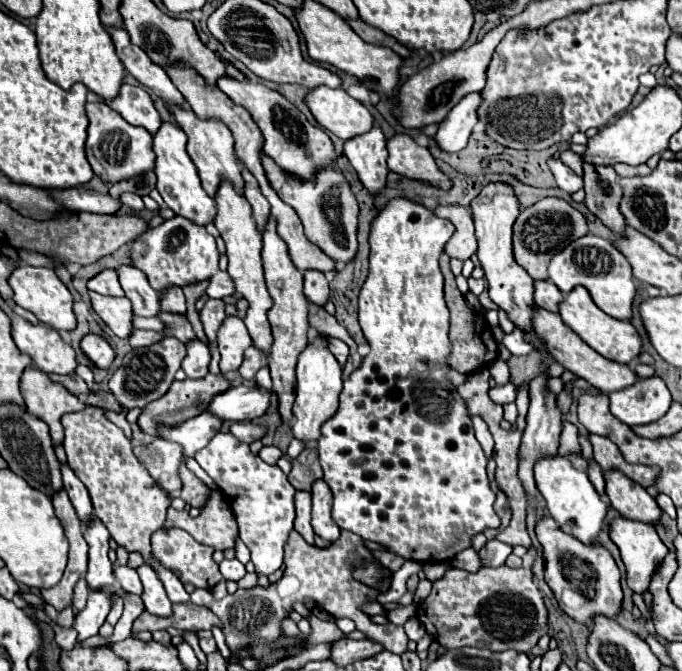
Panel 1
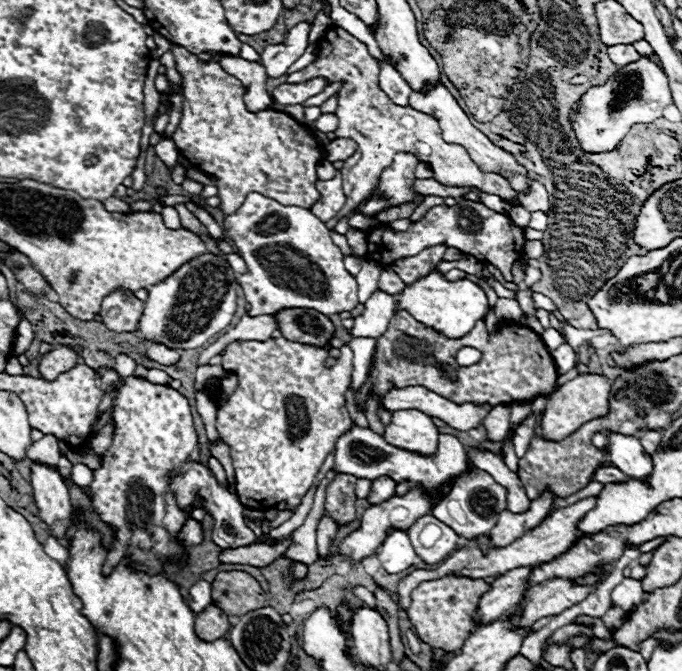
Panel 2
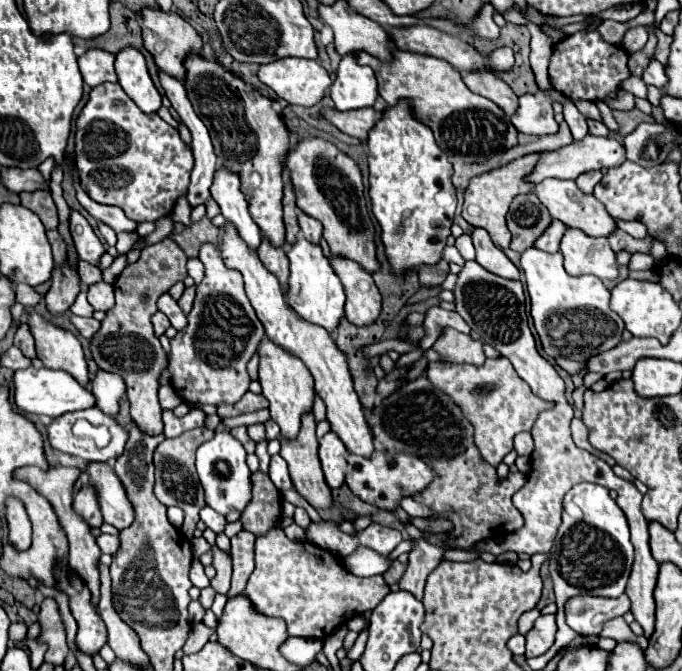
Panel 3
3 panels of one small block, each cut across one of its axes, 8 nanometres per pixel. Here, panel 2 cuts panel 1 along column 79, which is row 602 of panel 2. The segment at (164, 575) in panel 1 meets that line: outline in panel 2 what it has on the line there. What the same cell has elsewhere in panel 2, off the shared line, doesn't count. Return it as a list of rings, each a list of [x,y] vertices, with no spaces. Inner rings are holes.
[[[446,576],[440,580],[422,582],[412,592],[412,604],[408,608],[408,618],[414,624],[416,634],[422,638],[422,642],[426,642],[432,648],[458,652],[462,644],[466,642],[468,634],[472,634],[472,630],[476,628],[472,614],[478,606],[480,594],[484,594],[488,588],[490,584],[484,582],[482,578],[472,580],[472,578]]]

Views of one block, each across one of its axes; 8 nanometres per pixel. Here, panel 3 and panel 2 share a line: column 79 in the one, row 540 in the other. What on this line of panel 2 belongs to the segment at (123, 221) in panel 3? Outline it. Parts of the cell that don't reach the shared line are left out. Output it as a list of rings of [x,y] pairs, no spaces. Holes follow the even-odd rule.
[[[186,520],[180,534],[178,534],[178,540],[180,542],[188,542],[188,544],[198,544],[202,540],[202,530],[200,530],[200,524],[194,522],[194,520]]]

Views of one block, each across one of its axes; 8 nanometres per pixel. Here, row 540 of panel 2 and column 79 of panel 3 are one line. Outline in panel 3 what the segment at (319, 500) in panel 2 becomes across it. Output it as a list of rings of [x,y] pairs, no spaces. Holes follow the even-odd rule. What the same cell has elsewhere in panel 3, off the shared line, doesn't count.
[[[84,290],[78,294],[78,298],[76,298],[76,302],[72,304],[70,312],[72,312],[72,314],[76,314],[76,316],[92,316],[94,308],[86,302],[86,292],[84,292]]]

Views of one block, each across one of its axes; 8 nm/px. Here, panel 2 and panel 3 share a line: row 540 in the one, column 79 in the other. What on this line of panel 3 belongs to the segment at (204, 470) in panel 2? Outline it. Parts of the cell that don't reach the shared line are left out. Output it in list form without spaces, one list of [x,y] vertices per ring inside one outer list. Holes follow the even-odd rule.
[[[76,210],[70,212],[70,232],[72,232],[72,240],[74,240],[80,260],[84,260],[92,266],[98,266],[100,256],[106,252],[104,244],[98,240],[98,236],[94,234],[94,230],[86,222],[86,218]]]

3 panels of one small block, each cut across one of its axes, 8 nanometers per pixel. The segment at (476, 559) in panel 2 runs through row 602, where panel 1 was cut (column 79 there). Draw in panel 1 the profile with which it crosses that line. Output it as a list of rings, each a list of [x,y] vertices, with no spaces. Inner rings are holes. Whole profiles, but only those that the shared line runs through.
[[[28,366],[20,380],[20,390],[24,396],[24,404],[30,414],[38,414],[48,428],[52,442],[64,440],[64,430],[60,424],[62,414],[82,410],[84,404],[78,396],[70,394],[64,386],[52,382],[46,372],[38,370],[36,366]]]

